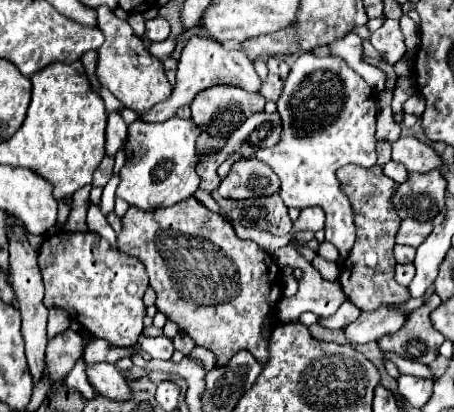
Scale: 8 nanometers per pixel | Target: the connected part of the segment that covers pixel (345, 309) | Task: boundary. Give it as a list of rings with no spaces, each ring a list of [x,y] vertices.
[[[346,300],[337,310],[337,312],[332,316],[327,316],[327,318],[319,318],[319,324],[323,328],[345,328],[354,322],[360,315],[360,310],[355,307],[349,300]]]

